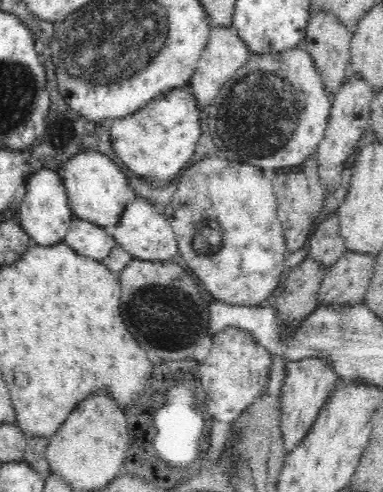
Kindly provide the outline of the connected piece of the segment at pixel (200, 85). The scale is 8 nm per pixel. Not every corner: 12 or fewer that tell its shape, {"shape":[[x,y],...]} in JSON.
{"shape":[[211,26],[188,83],[210,105],[250,56],[233,26]]}

